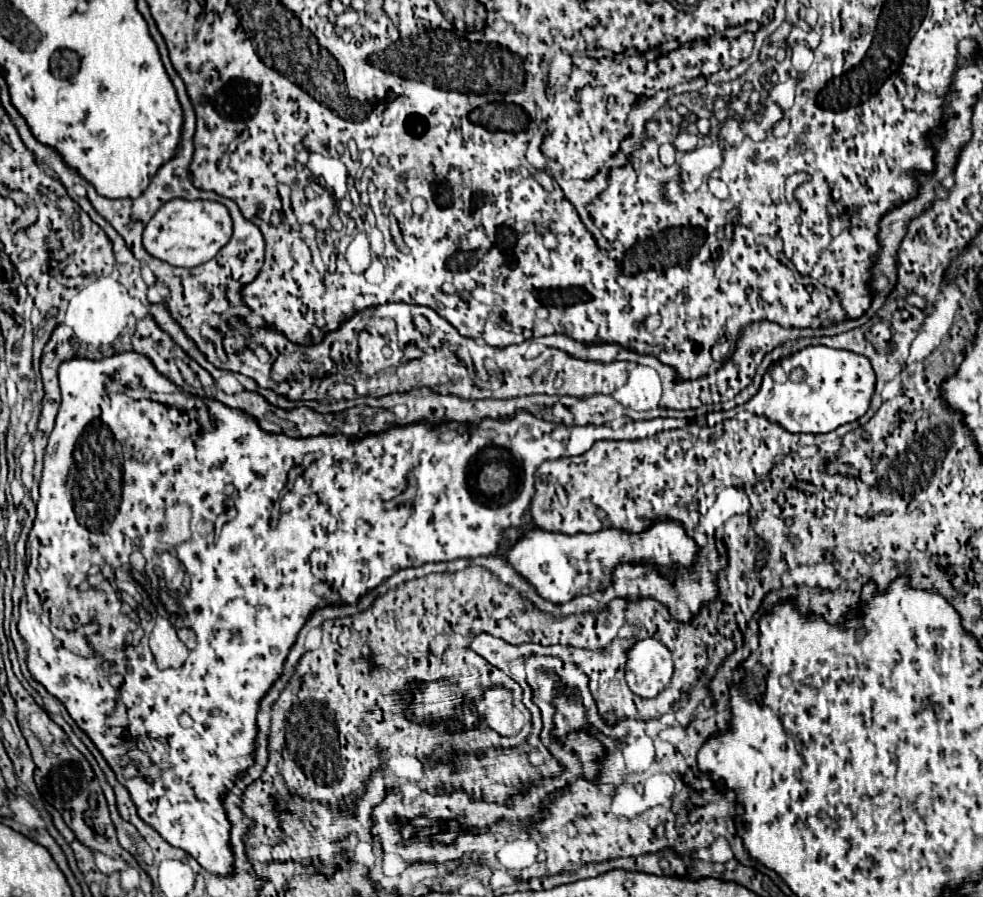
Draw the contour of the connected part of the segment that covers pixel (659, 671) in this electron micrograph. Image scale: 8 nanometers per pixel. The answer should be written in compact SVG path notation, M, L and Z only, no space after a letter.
M654 639L638 641L626 663L628 687L640 697L656 697L672 677L670 651Z

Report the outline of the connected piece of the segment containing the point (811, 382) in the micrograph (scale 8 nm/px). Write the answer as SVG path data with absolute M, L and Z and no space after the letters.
M810 345L796 355L782 359L780 367L786 375L790 375L794 367L802 367L806 379L800 383L792 383L790 379L786 383L778 383L772 375L764 375L760 391L748 403L738 405L732 411L736 413L746 409L764 415L770 421L780 423L790 433L828 433L844 423L860 419L868 411L876 383L868 357L844 349Z

